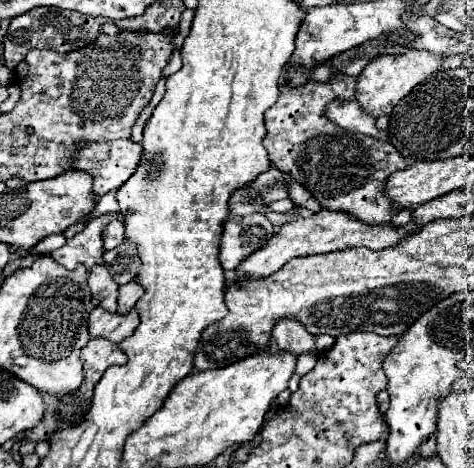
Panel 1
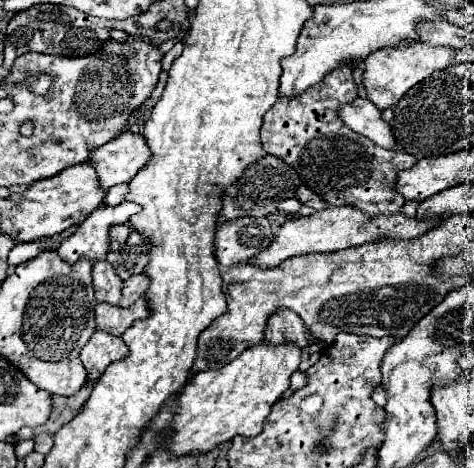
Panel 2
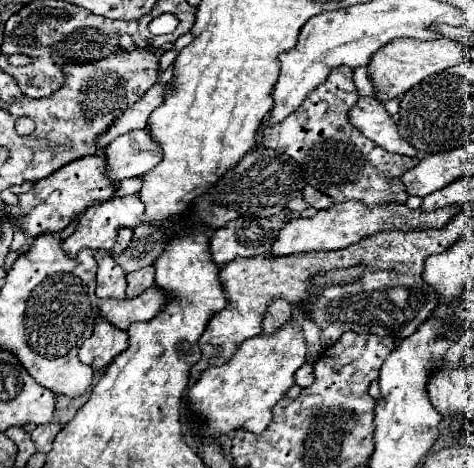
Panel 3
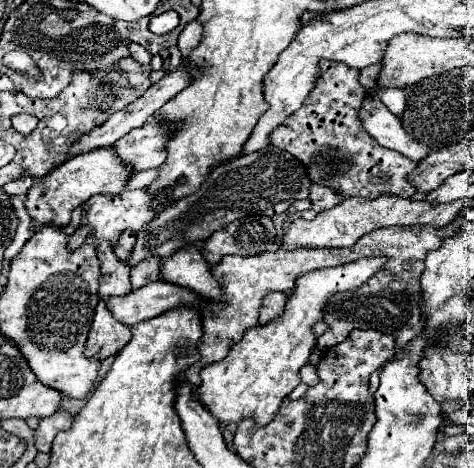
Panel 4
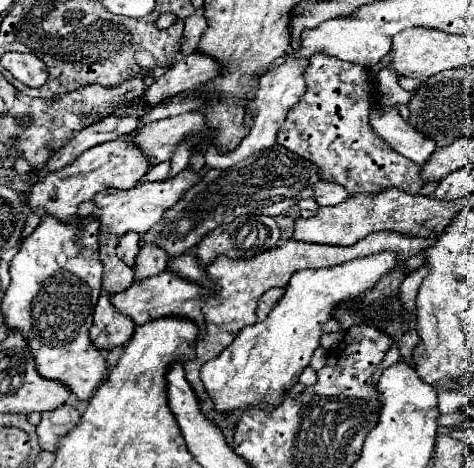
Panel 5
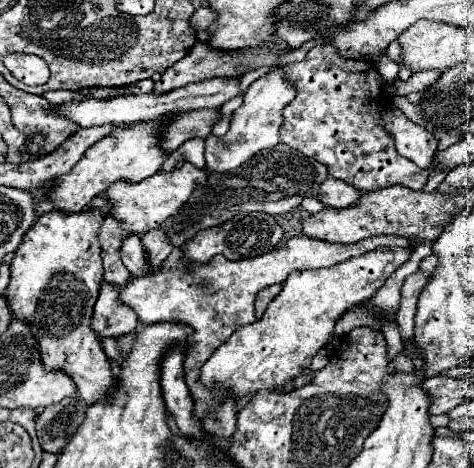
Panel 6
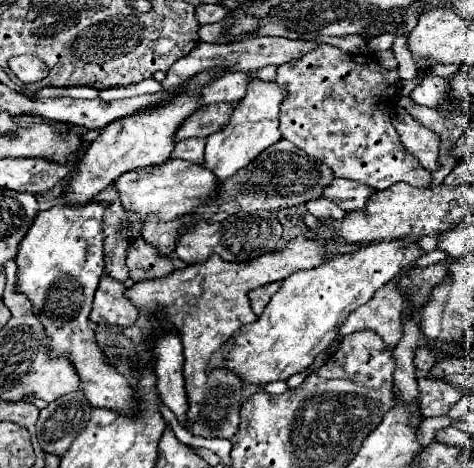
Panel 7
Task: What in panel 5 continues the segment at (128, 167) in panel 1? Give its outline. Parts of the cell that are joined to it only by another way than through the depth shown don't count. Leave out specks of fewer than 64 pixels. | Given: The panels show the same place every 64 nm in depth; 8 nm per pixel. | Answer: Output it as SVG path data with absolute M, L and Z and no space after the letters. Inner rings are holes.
M188 112L142 124L130 134L130 140L148 158L150 164L160 164L172 158L174 146L180 140L200 130L204 130L204 116L200 112Z

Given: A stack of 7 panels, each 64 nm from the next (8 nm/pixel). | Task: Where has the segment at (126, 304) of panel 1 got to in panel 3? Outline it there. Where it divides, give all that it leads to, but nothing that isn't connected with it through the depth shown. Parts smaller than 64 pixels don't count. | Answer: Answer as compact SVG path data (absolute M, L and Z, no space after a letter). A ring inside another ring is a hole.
M152 266L136 270L132 274L128 274L128 286L126 286L126 298L130 296L140 296L140 292L146 292L148 288L154 286L154 272Z

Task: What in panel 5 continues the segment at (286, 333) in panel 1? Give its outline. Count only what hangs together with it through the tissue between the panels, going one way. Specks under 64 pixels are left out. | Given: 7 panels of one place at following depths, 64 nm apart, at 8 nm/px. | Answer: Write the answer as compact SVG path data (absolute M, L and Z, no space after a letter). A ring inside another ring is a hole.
M272 288L268 290L262 298L260 298L260 304L258 304L258 320L264 320L268 316L268 312L276 306L276 302L282 298L286 290L284 288Z

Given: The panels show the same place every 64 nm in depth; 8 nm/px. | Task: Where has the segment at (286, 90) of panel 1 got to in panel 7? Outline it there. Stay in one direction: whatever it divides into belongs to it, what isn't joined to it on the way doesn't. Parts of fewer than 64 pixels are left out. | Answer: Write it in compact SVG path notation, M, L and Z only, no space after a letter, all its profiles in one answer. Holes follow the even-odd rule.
M322 44L298 60L278 66L276 82L288 90L288 100L284 100L284 106L280 110L282 138L328 164L336 178L362 182L374 190L386 190L396 182L426 188L432 182L432 174L426 168L420 168L420 164L416 164L412 156L406 156L390 122L390 114L394 112L396 100L400 98L396 88L398 80L398 72L384 70L376 62L374 54L346 54L336 46Z

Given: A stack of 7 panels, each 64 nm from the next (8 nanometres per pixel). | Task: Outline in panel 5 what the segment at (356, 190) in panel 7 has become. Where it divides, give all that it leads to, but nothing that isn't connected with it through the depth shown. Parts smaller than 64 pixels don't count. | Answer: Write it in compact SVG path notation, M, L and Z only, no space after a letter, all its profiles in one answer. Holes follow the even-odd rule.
M320 180L316 182L314 186L314 200L318 206L336 206L340 202L344 202L346 198L350 198L348 190L338 186L338 184L332 184L332 182L326 182L326 180Z

